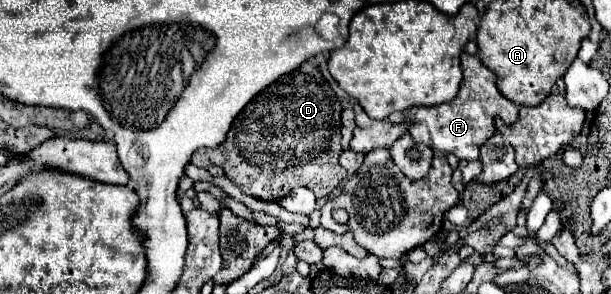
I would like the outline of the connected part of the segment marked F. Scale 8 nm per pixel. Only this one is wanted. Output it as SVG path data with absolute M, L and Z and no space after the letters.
M463 52L461 70L461 88L451 102L443 102L431 108L417 106L409 110L409 134L413 140L423 142L425 146L443 154L455 154L463 160L477 160L481 144L495 134L495 116L503 118L505 124L513 124L517 120L519 106L515 106L497 90L497 76L489 68L485 68L477 56Z

